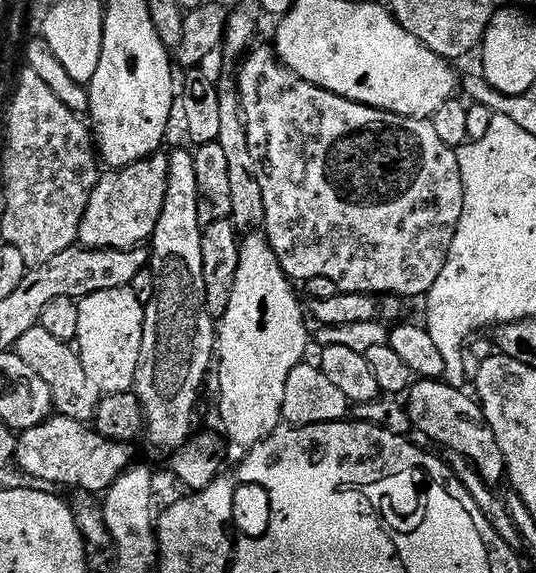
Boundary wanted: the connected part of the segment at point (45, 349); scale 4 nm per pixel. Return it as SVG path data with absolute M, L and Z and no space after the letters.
M35 327L20 335L16 352L20 359L24 359L24 363L28 363L28 367L32 367L32 371L36 371L36 375L40 375L40 379L44 379L44 383L48 383L50 404L57 416L83 423L93 422L100 394L88 379L88 375L84 375L84 367L77 352L70 345L60 343L60 339L48 335L48 331Z

